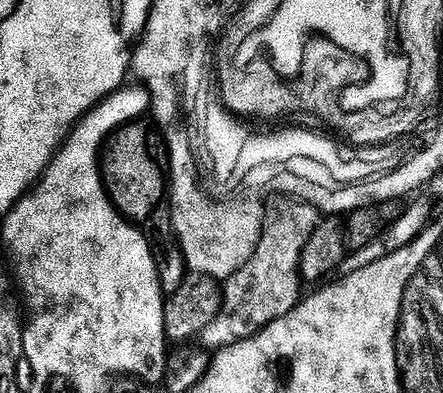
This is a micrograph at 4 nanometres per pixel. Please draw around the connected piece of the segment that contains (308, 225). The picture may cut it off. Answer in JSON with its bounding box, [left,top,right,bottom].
[244,194,322,321]

